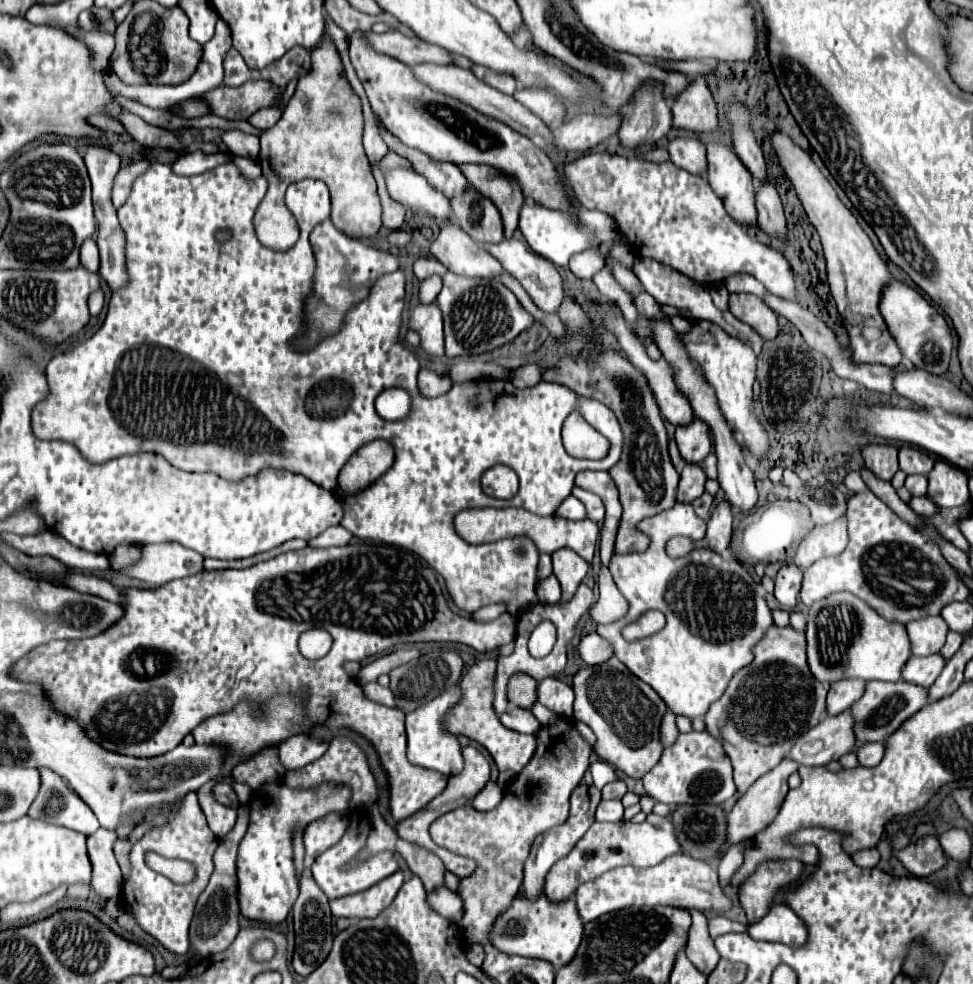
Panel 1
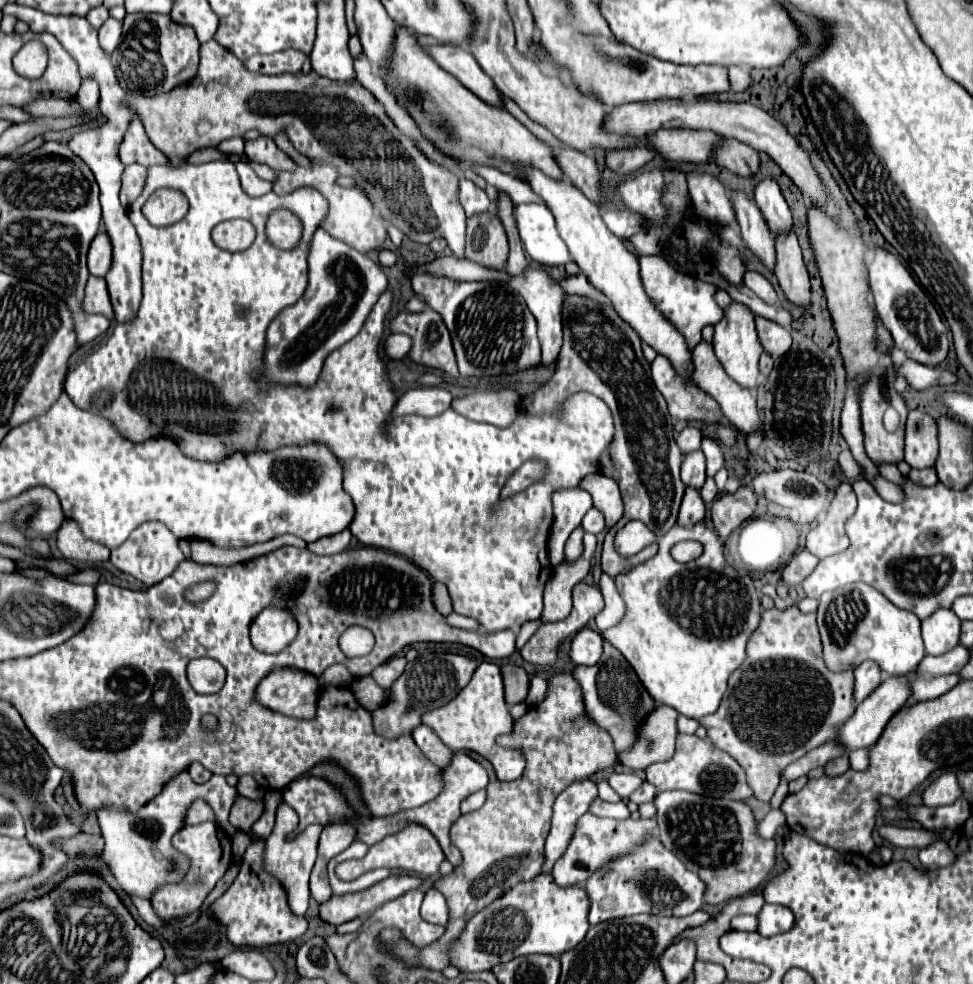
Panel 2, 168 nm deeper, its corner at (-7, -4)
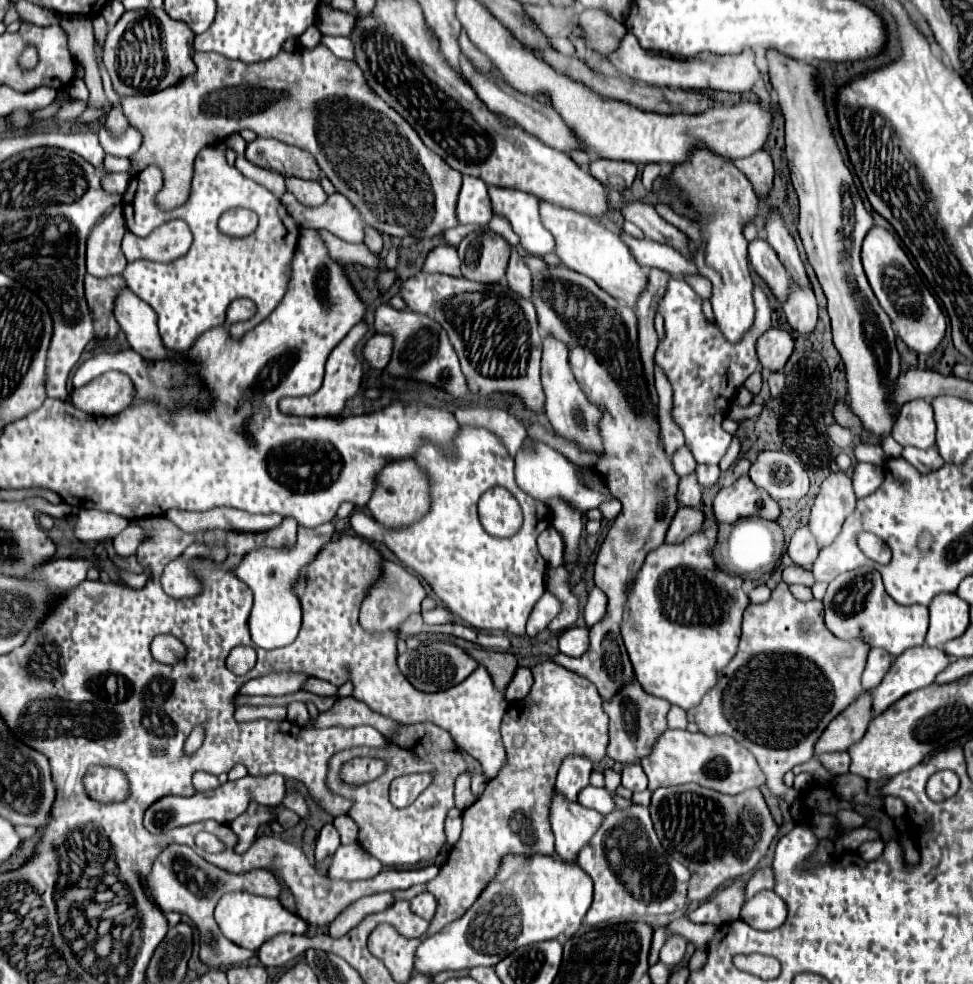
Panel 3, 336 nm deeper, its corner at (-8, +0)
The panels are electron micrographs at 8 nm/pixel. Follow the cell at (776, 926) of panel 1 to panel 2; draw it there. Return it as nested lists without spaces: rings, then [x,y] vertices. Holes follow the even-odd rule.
[[[765,904],[757,918],[759,918],[757,932],[761,936],[777,936],[777,934],[789,932],[795,926],[793,912],[785,906],[777,906],[777,904]]]

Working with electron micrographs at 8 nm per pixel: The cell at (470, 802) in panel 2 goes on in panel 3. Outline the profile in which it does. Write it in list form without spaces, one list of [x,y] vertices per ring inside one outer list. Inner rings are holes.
[[[460,774],[456,778],[456,808],[458,810],[466,810],[468,806],[474,804],[474,794],[470,792],[470,776],[468,774]]]

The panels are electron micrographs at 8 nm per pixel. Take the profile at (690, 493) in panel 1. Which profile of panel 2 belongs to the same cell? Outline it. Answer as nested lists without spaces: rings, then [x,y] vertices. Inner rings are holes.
[[[687,488],[685,490],[685,496],[683,496],[683,502],[681,502],[681,510],[679,510],[679,524],[685,524],[685,526],[691,526],[691,524],[697,524],[705,518],[705,504],[703,504],[703,498],[699,494],[697,488]]]

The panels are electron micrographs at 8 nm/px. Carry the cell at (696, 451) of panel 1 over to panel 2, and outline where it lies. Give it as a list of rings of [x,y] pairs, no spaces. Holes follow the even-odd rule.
[[[701,450],[687,452],[681,462],[681,480],[685,486],[701,488],[705,482],[705,454]]]

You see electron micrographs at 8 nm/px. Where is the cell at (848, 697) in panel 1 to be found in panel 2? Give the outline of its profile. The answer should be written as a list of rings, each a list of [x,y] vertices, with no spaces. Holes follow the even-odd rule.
[[[863,662],[859,668],[855,668],[853,676],[855,676],[855,694],[853,694],[855,704],[863,702],[883,682],[883,674],[871,662]]]

